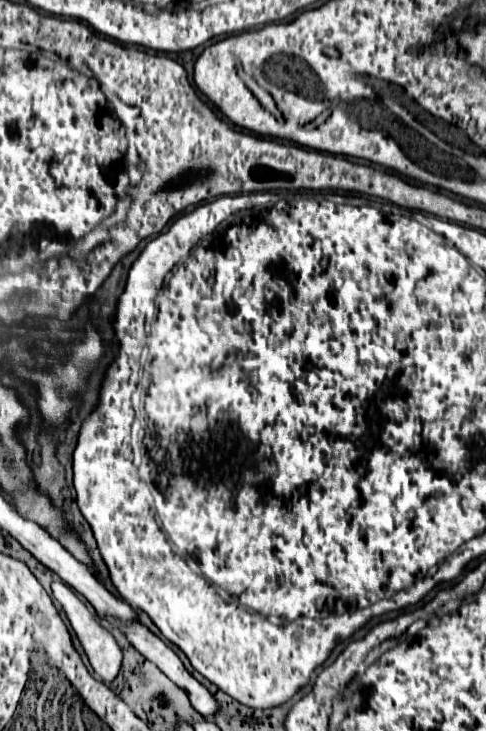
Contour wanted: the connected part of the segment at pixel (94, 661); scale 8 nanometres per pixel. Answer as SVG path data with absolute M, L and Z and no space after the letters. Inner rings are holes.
M55 581L51 587L53 587L53 597L55 597L55 599L59 601L59 605L63 607L63 611L65 611L65 615L67 615L67 619L69 619L69 623L71 623L75 635L77 635L77 639L81 641L81 645L83 645L83 649L85 649L85 655L87 655L87 659L89 659L93 671L95 671L105 683L113 681L113 679L117 677L117 671L119 671L119 667L121 667L121 657L123 657L123 655L121 655L121 649L117 647L117 643L115 643L115 639L113 639L113 635L111 635L105 627L99 625L99 621L91 615L91 611L85 607L85 603L75 595L75 591L73 591L67 583Z

